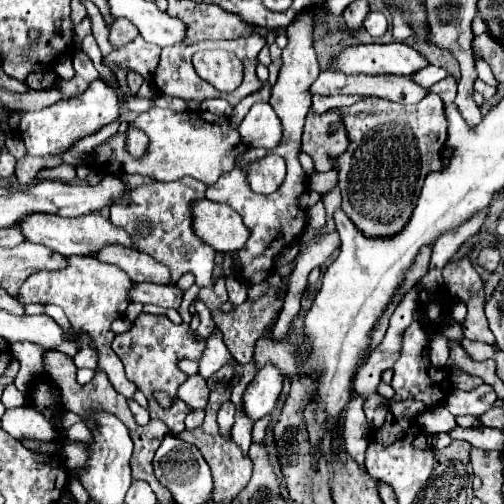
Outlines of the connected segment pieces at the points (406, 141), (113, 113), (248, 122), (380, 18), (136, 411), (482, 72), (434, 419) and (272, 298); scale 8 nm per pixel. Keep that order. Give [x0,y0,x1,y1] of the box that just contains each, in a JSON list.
[[334,94,448,236],[18,80,120,156],[238,102,282,150],[364,12,388,36],[128,400,150,426],[476,56,500,88],[418,406,458,434],[194,268,286,362]]

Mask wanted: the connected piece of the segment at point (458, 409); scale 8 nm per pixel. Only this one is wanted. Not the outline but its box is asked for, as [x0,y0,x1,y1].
[444,384,496,414]

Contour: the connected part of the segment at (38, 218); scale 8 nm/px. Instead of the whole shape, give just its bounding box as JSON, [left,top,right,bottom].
[18,212,136,256]

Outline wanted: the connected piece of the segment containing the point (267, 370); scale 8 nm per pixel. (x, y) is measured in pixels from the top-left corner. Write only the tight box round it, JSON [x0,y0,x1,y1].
[244,364,284,420]

